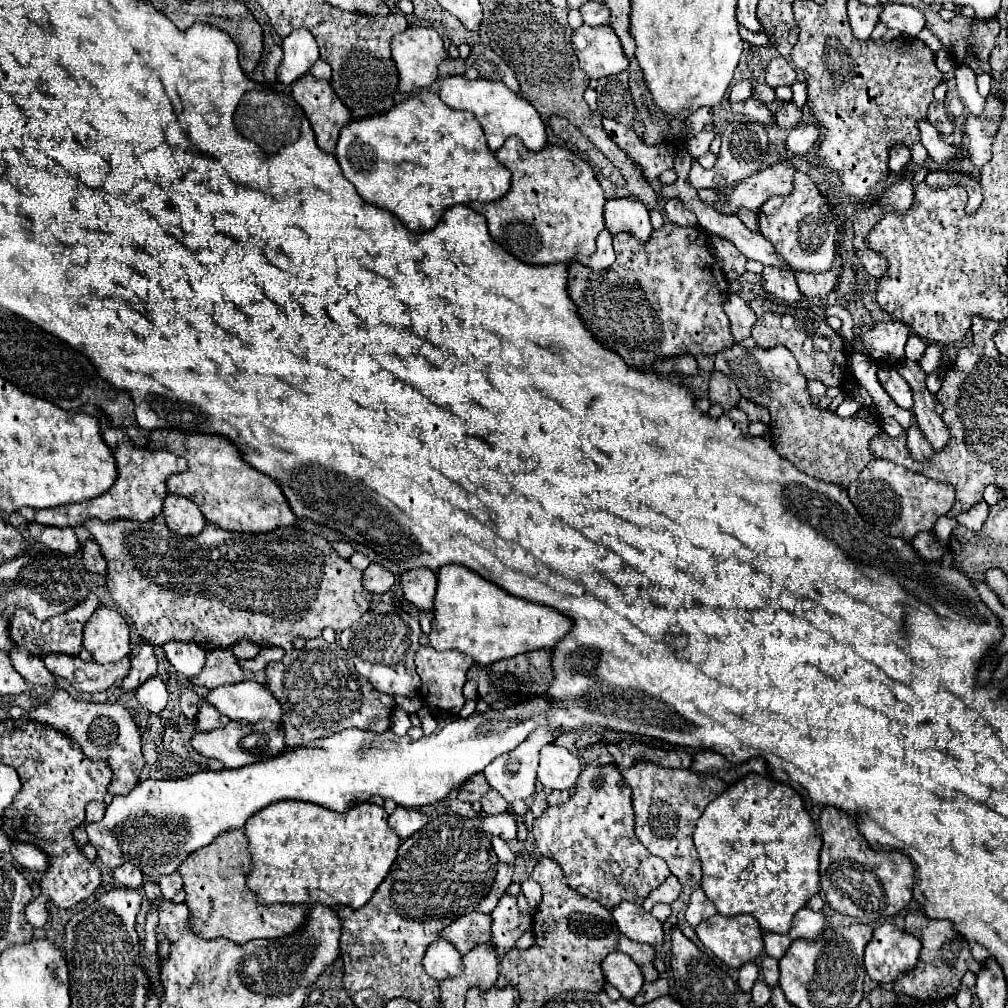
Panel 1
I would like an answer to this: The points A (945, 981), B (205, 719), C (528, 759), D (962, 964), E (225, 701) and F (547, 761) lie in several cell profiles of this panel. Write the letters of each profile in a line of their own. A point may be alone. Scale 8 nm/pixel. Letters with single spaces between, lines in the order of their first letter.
A D
B
C
E
F

